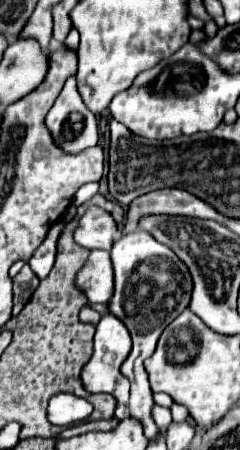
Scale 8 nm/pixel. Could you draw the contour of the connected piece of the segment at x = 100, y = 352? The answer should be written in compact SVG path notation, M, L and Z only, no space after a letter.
M102 316L102 320L96 326L96 334L94 334L94 354L92 354L90 362L82 368L82 374L80 374L82 384L88 392L106 392L118 400L118 406L116 406L116 418L118 420L128 416L130 382L122 376L120 366L128 358L130 348L132 348L132 340L130 340L126 326L116 316Z

